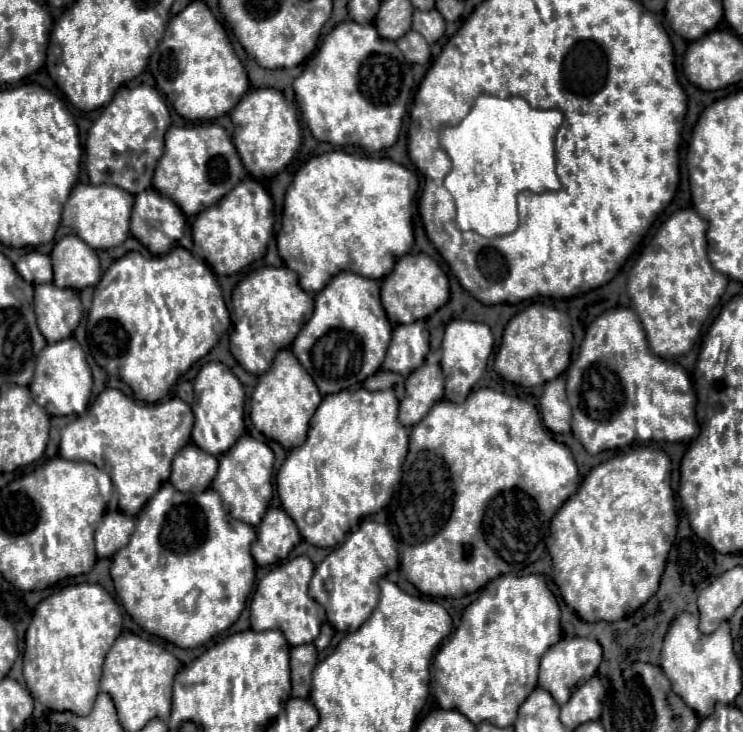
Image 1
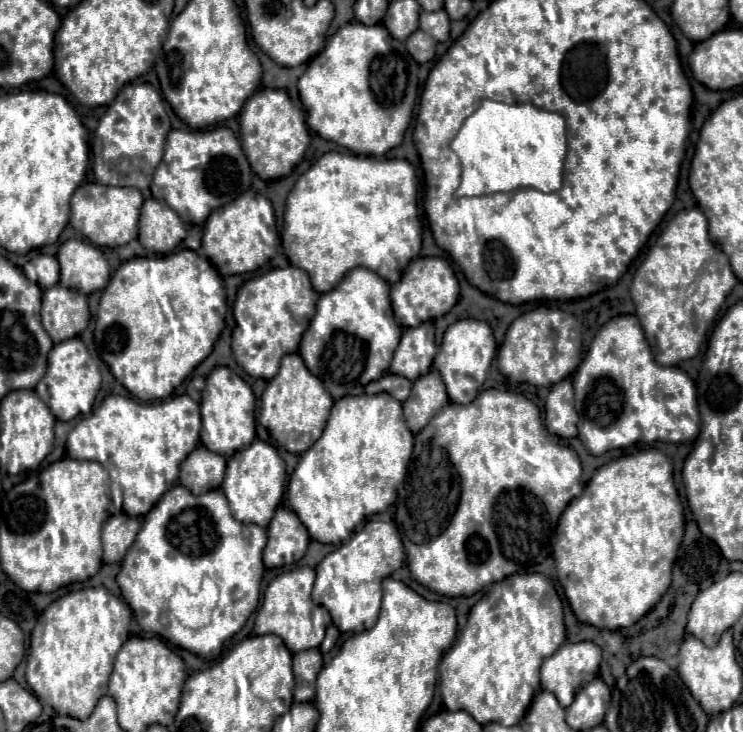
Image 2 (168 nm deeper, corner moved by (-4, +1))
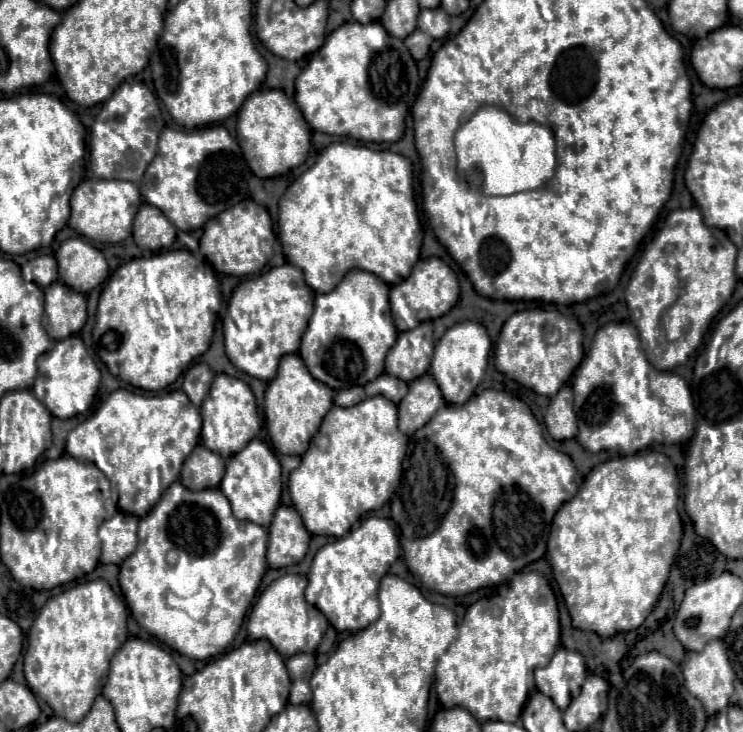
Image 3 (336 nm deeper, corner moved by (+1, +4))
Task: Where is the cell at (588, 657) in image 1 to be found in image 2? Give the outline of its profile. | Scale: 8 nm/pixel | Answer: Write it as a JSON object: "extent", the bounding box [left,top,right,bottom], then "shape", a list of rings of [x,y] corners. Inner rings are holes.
{"extent":[542,642,602,708],"shape":[[[564,642],[550,658],[542,662],[542,688],[550,690],[566,708],[576,690],[598,676],[602,650],[594,642]]]}

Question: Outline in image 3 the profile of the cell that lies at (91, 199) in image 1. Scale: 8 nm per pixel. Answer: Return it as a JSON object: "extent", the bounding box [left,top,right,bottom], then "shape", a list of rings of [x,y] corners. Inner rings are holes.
{"extent":[69,179,141,243],"shape":[[[85,179],[71,195],[69,227],[83,233],[95,243],[119,243],[131,235],[133,217],[141,205],[139,187],[131,181],[105,181]]]}

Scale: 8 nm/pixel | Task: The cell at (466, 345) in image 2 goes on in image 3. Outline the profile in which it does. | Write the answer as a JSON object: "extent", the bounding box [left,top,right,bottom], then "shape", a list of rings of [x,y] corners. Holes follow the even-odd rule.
{"extent":[429,321,491,405],"shape":[[[461,321],[445,331],[445,335],[435,347],[429,373],[433,375],[433,379],[437,379],[437,385],[441,387],[441,393],[447,403],[461,405],[471,399],[471,395],[475,393],[475,387],[481,383],[485,375],[489,351],[491,351],[491,339],[487,335],[487,329],[479,323]]]}

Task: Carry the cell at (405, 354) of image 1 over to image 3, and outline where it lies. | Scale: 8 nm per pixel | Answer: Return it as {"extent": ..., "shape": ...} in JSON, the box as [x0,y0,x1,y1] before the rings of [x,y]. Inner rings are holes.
{"extent":[385,321,433,381],"shape":[[[431,321],[399,335],[397,343],[389,349],[385,359],[385,371],[399,379],[413,381],[427,373],[433,357],[433,327]]]}

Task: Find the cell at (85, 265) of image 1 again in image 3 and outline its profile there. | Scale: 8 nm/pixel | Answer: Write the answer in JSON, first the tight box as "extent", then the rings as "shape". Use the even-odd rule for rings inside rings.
{"extent":[55,239,109,295],"shape":[[[67,239],[55,257],[59,263],[59,279],[79,293],[87,295],[109,275],[103,253],[83,239]]]}

